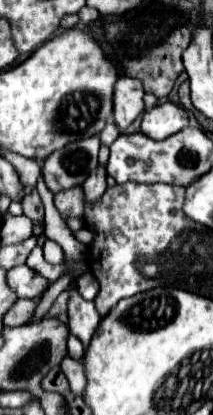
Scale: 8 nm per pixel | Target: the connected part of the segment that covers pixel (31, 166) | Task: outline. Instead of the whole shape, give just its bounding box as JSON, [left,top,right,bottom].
[16,154,42,188]

